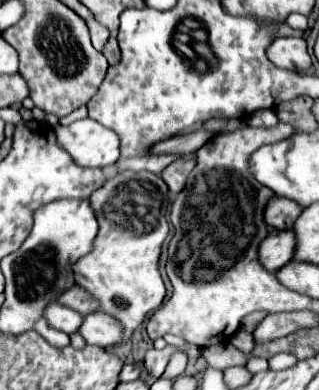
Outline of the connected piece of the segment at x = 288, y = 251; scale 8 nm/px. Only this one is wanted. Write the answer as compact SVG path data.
M271 230L267 238L259 244L259 260L263 256L263 266L269 272L281 270L285 264L289 264L295 256L297 240L295 232L291 230Z

